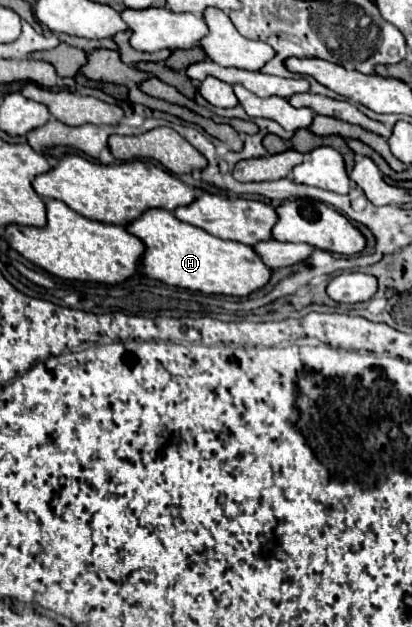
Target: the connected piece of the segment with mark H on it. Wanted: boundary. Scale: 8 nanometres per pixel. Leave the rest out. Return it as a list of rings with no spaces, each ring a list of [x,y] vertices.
[[[150,209],[126,229],[146,245],[146,253],[142,257],[144,273],[166,285],[210,295],[246,297],[270,281],[272,271],[250,245],[218,239],[200,227],[180,221],[172,211]]]

